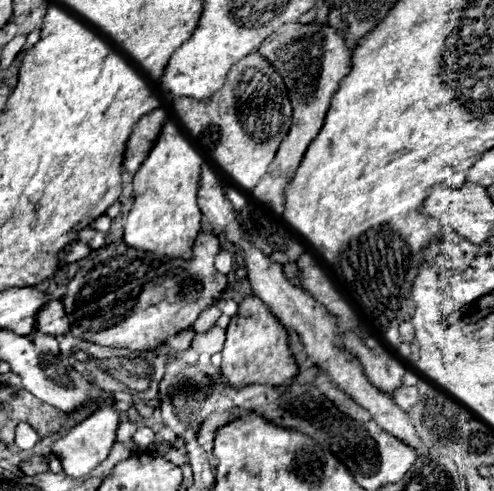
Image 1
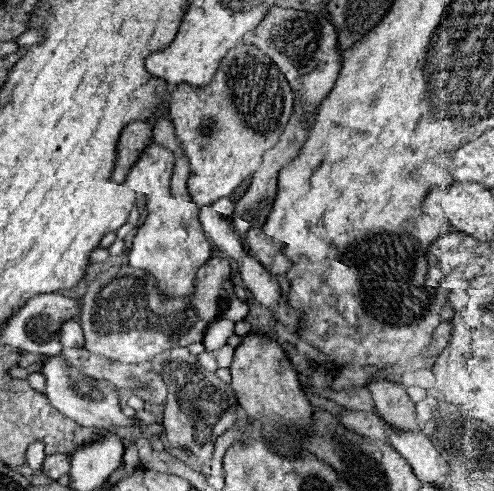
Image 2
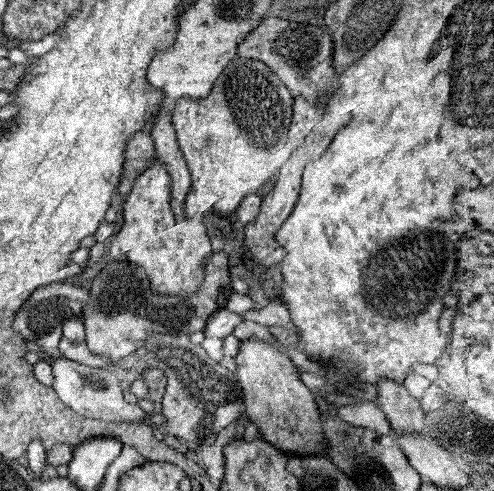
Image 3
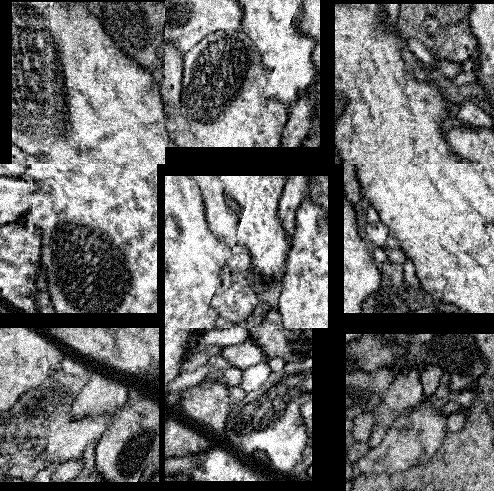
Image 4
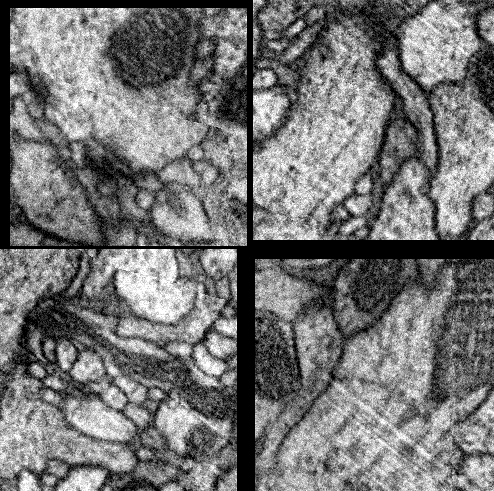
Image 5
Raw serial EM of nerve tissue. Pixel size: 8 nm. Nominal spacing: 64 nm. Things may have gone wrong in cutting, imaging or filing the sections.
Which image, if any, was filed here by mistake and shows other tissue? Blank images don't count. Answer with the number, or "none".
none

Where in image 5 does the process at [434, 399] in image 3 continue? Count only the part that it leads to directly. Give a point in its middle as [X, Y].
[209, 173]

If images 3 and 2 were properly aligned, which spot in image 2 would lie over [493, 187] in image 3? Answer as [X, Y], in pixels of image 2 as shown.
[467, 191]

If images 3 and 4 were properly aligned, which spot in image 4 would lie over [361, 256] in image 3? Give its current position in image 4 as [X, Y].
[135, 249]

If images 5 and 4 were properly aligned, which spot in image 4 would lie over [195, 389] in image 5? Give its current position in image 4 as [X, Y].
[264, 405]

